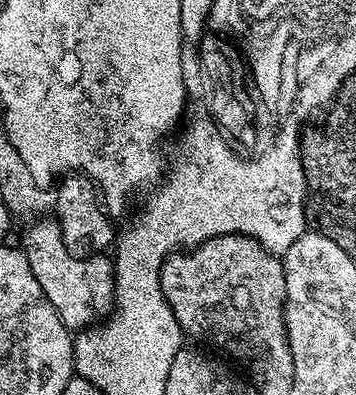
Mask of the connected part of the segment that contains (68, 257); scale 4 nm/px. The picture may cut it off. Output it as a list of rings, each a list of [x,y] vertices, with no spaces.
[[[36,219],[29,225],[32,226],[24,233],[22,248],[30,263],[30,271],[34,271],[34,279],[38,279],[38,287],[42,287],[46,299],[50,299],[54,311],[58,311],[69,331],[83,330],[95,313],[104,308],[107,310],[113,304],[116,296],[113,262],[104,257],[71,254],[66,249],[62,227],[56,219]]]

